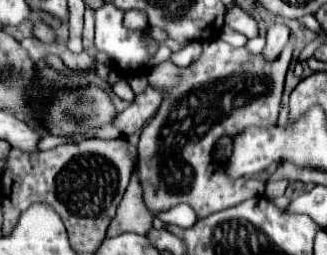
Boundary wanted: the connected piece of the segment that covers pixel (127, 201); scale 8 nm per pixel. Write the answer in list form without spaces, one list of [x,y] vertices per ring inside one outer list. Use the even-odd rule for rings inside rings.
[[[133,173],[131,183],[119,203],[117,215],[107,229],[107,237],[117,237],[119,233],[125,231],[147,235],[151,229],[153,229],[153,215],[147,211],[147,207],[143,207],[143,199],[139,195],[139,183]]]

